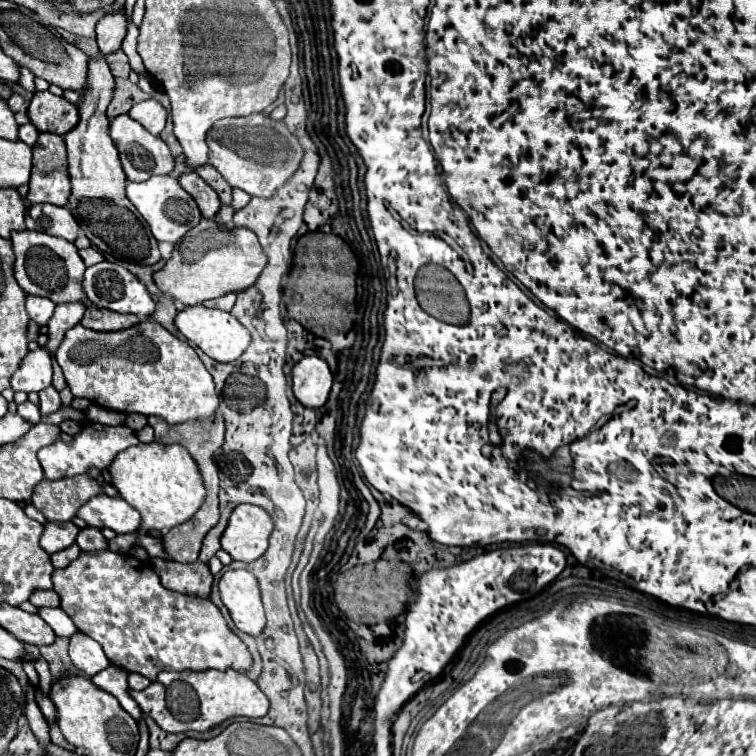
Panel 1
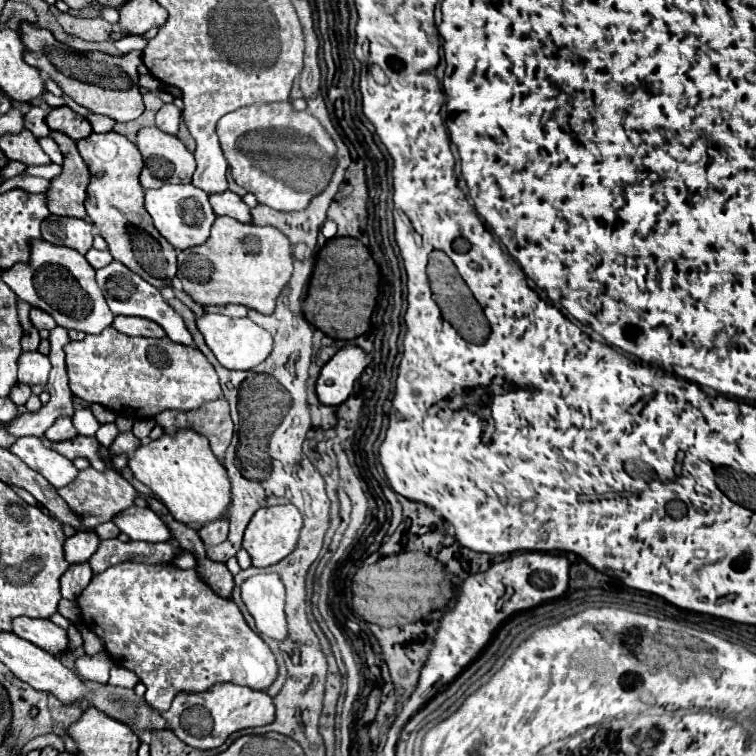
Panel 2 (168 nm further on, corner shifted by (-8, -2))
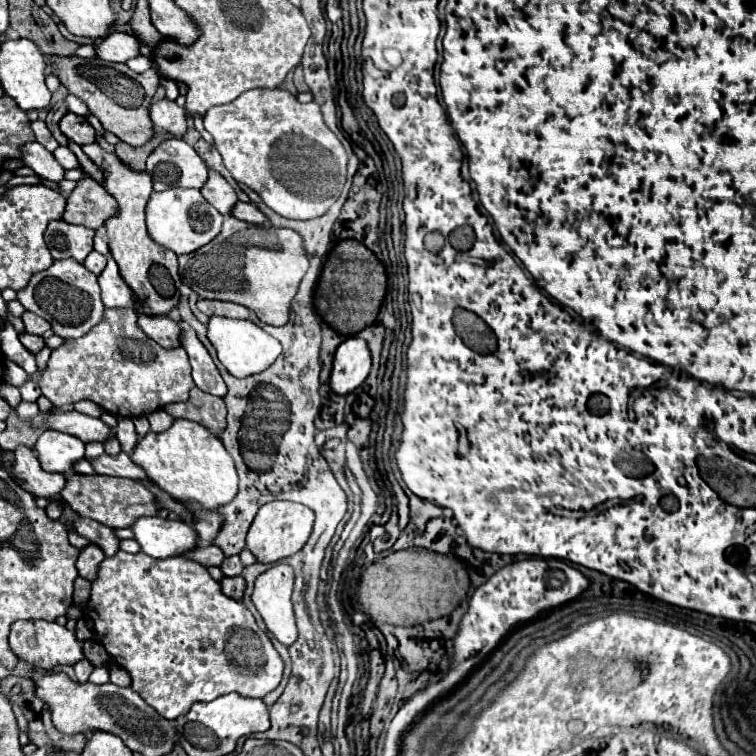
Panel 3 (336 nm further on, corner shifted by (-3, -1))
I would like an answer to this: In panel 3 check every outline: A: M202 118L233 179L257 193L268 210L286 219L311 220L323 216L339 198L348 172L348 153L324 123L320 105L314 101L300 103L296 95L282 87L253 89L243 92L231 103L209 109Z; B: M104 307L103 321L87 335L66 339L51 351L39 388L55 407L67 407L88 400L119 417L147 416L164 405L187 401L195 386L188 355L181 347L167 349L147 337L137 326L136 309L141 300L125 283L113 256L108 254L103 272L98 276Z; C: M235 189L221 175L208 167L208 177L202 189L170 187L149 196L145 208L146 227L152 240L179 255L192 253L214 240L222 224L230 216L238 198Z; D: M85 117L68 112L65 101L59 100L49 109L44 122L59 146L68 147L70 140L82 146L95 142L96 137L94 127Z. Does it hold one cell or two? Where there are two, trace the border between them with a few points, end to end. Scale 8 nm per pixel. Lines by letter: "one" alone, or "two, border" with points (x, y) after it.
A: one
B: two, border (106, 308), (127, 307), (135, 310)
C: two, border (200, 190), (200, 194), (225, 217)
D: two, border (68, 112), (58, 121), (58, 128), (70, 139)

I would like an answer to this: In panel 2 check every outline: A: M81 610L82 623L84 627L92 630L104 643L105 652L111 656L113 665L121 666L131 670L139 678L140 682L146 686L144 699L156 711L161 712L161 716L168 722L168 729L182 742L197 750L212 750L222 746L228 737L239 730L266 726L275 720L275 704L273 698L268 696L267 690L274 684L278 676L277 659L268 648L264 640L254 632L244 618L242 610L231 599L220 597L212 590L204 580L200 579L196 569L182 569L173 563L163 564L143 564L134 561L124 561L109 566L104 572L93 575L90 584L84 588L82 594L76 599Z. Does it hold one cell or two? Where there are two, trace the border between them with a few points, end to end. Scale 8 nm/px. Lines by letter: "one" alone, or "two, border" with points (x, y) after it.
A: two, border (265, 691), (223, 682), (205, 692), (180, 692), (161, 713)

